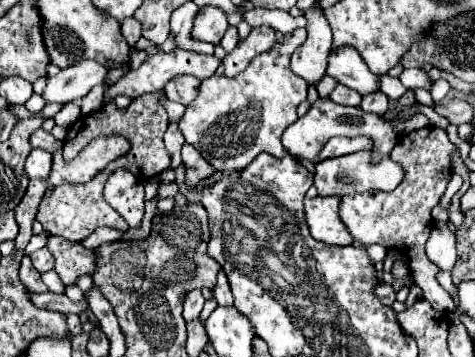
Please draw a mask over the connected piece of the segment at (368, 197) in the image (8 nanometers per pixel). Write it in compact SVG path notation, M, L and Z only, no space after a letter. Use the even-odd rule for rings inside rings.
M426 126L422 130L414 130L410 134L400 136L398 144L394 146L390 158L400 162L406 170L404 182L392 194L374 192L358 194L356 198L340 198L340 220L346 226L348 234L352 236L352 244L358 246L372 246L380 244L384 248L398 248L402 254L408 256L410 274L414 284L424 292L424 298L432 304L434 310L440 310L444 314L454 310L454 300L450 294L436 282L438 268L426 258L424 244L432 230L432 216L430 210L438 204L440 196L446 190L446 184L452 178L452 156L458 152L458 148L448 140L446 132L436 126Z

